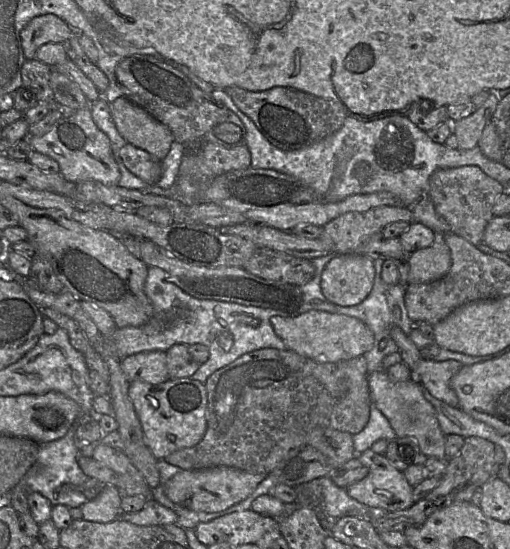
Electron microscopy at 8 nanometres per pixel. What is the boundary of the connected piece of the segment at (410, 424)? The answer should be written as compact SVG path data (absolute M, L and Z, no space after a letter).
M384 369L368 374L371 403L387 418L398 437L410 437L416 440L420 451L427 457L447 460L445 455L445 434L442 432L436 412L424 397L422 386L413 379L402 382L390 380Z

